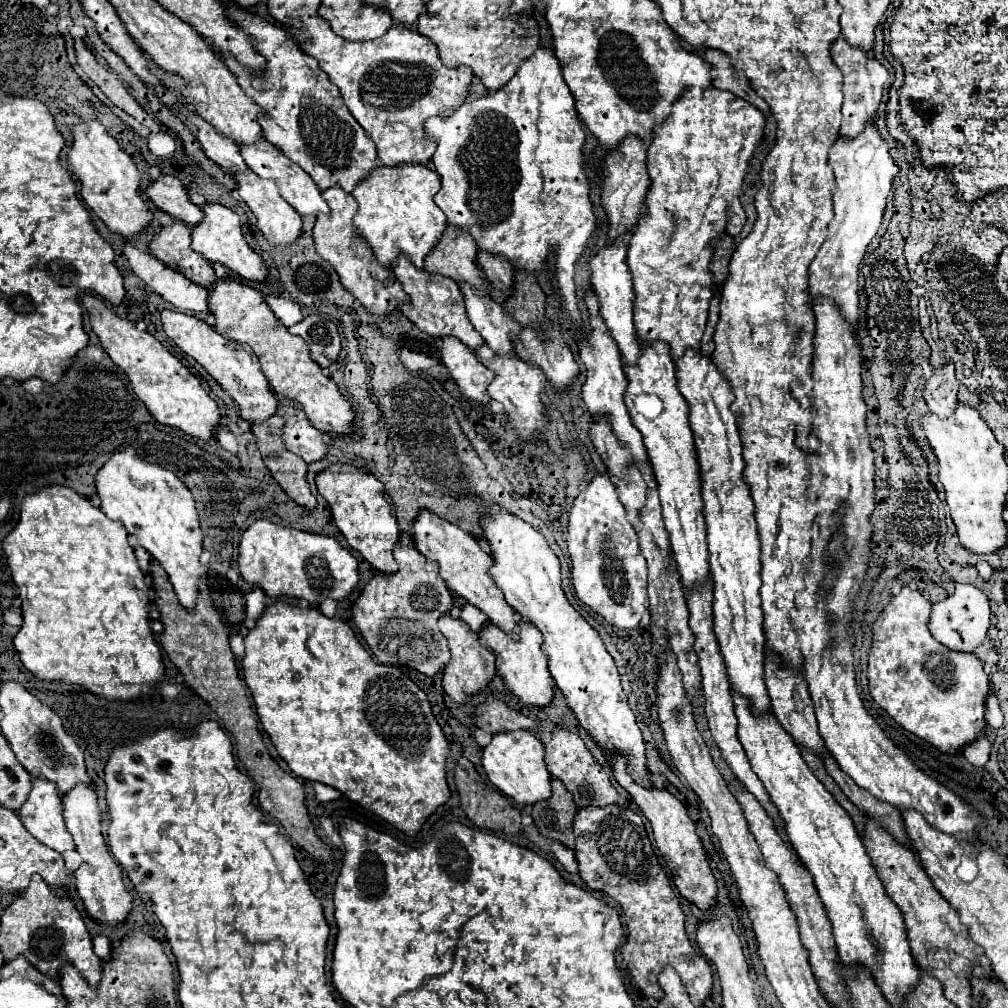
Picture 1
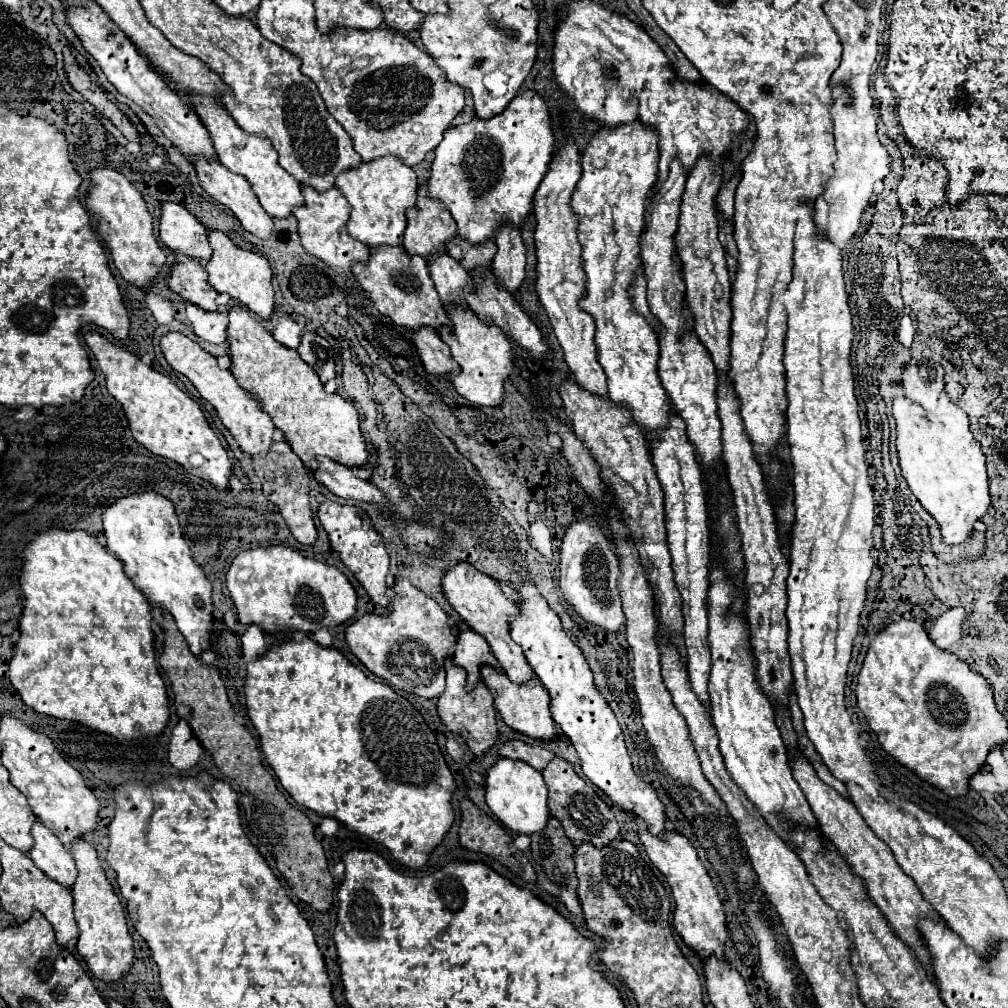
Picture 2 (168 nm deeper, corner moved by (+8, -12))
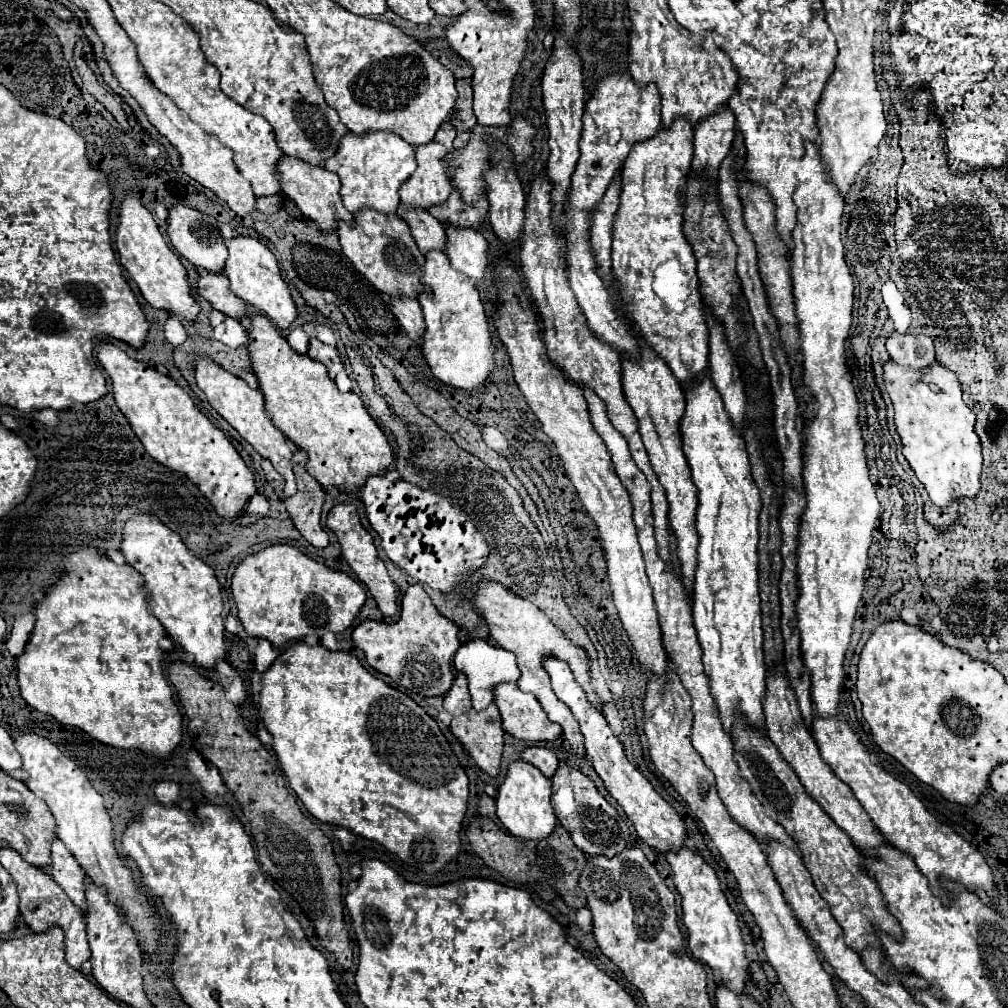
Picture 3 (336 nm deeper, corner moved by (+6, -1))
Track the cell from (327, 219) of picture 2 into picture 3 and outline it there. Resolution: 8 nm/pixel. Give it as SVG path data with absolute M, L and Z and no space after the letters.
M282 157L282 161L278 163L278 171L280 171L284 195L288 199L292 199L308 219L318 223L318 227L322 227L322 233L324 231L330 233L332 229L338 229L340 221L354 225L354 215L350 211L346 211L346 207L340 201L342 185L340 185L340 177L336 173L330 173L324 167L312 167L296 157Z

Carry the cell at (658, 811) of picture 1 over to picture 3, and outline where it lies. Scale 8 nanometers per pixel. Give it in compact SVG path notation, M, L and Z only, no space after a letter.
M682 847L680 851L668 851L666 861L670 863L670 869L672 869L672 875L674 875L674 885L676 885L678 893L680 893L680 897L682 897L682 913L684 913L682 921L684 921L684 927L688 929L688 947L690 947L692 955L696 959L704 961L706 965L710 965L720 975L720 981L728 989L732 989L734 993L744 991L744 981L748 977L748 971L746 971L748 961L744 957L744 941L742 941L742 935L740 935L738 917L730 909L728 899L720 889L720 881L716 877L716 871L702 859L702 855L698 851L692 851L688 847Z

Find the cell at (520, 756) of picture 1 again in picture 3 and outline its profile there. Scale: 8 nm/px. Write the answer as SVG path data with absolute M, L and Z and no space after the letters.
M516 759L508 765L502 785L496 795L496 815L502 825L516 837L522 839L544 839L552 833L556 825L556 815L550 805L550 779L542 775L542 771L522 759Z

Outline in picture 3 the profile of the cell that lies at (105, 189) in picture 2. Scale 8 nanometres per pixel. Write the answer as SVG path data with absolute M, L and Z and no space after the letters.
M126 191L118 209L118 227L116 227L116 249L120 263L128 271L130 279L138 285L142 297L158 309L166 309L194 321L200 305L190 295L190 285L186 279L186 269L180 263L180 257L166 245L162 233L150 211L142 205L140 197L132 191Z

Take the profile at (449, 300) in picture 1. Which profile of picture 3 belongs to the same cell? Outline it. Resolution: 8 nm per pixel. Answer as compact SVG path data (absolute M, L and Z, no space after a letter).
M362 209L356 215L356 225L360 227L348 227L342 223L338 225L342 253L366 277L366 281L372 283L374 289L390 297L408 299L418 299L418 295L430 293L430 287L420 281L426 257L420 253L406 221L402 221L398 215L384 215L372 209Z

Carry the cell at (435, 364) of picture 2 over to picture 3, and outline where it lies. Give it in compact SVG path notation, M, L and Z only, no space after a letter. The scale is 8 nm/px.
M392 299L390 303L392 313L400 321L402 329L408 333L408 337L416 343L422 343L424 333L424 317L422 317L422 305L416 299Z

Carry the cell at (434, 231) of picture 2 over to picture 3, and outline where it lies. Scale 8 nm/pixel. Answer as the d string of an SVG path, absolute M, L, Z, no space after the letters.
M430 141L426 145L416 147L418 167L400 187L400 201L406 207L430 209L434 205L446 203L452 193L452 185L446 177L446 165L442 163L446 155L446 147L438 141Z

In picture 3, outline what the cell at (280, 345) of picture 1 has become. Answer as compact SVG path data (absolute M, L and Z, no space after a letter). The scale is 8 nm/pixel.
M264 315L250 317L248 353L268 417L288 439L308 453L306 471L322 487L330 485L350 493L368 475L380 475L392 463L392 447L384 431L364 409L362 399L352 391L342 393L322 363L292 351L288 341Z

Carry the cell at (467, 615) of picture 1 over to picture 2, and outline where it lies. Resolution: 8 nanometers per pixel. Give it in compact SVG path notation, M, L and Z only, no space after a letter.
M466 628L460 632L458 642L456 642L456 654L452 660L456 666L464 668L468 674L468 692L472 688L476 688L476 684L480 682L480 668L482 666L490 666L496 668L498 672L502 672L498 660L494 658L494 654L490 652L490 646L486 640L482 640L480 634L476 634L474 630Z

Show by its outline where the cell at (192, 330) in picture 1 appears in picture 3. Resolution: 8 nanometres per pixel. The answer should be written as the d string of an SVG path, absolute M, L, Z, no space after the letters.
M196 355L192 359L194 365L194 373L196 373L196 383L198 387L206 393L210 405L264 457L270 459L272 465L276 467L276 471L284 477L286 485L284 485L284 493L286 495L294 495L296 493L296 481L294 481L294 471L292 471L292 451L294 445L288 441L288 437L268 419L266 411L264 411L264 397L258 389L252 389L244 379L232 375L230 371L226 371L224 367L220 367L216 361L204 357L204 355Z

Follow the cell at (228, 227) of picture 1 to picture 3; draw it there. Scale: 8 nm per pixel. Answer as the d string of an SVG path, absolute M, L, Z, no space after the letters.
M252 237L224 239L224 245L230 251L230 257L224 265L224 275L230 279L230 289L238 297L242 297L246 303L254 305L260 313L264 313L280 329L290 327L292 321L296 319L296 305L290 297L290 289L282 281L278 261L272 255L272 251L264 243L260 243L258 239L252 239Z

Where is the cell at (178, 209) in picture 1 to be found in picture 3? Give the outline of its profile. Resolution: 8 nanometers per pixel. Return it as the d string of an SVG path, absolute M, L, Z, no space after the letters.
M176 203L168 209L168 237L170 243L174 245L174 249L186 257L192 265L200 265L206 271L222 271L222 265L228 259L228 249L226 245L220 241L220 233L216 229L216 221L214 217L200 213L188 205Z

